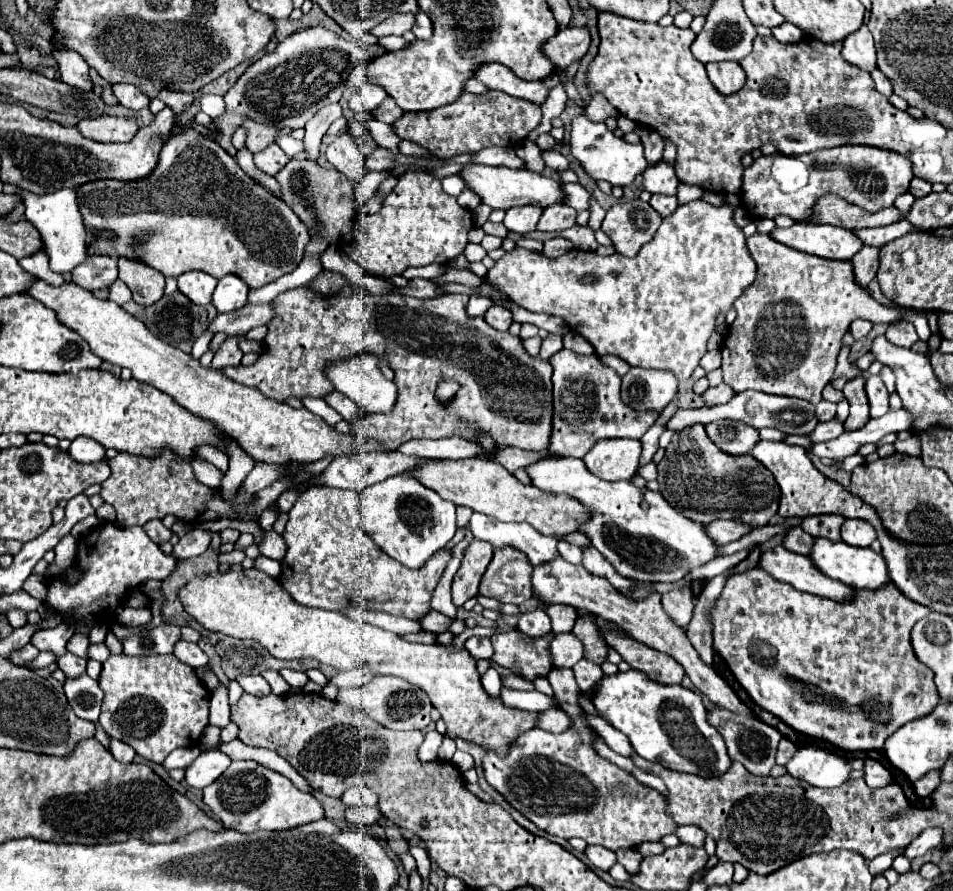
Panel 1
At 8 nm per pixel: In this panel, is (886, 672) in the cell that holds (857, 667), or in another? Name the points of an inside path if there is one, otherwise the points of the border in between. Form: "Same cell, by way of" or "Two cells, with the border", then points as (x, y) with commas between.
Same cell, by way of (872, 665)

